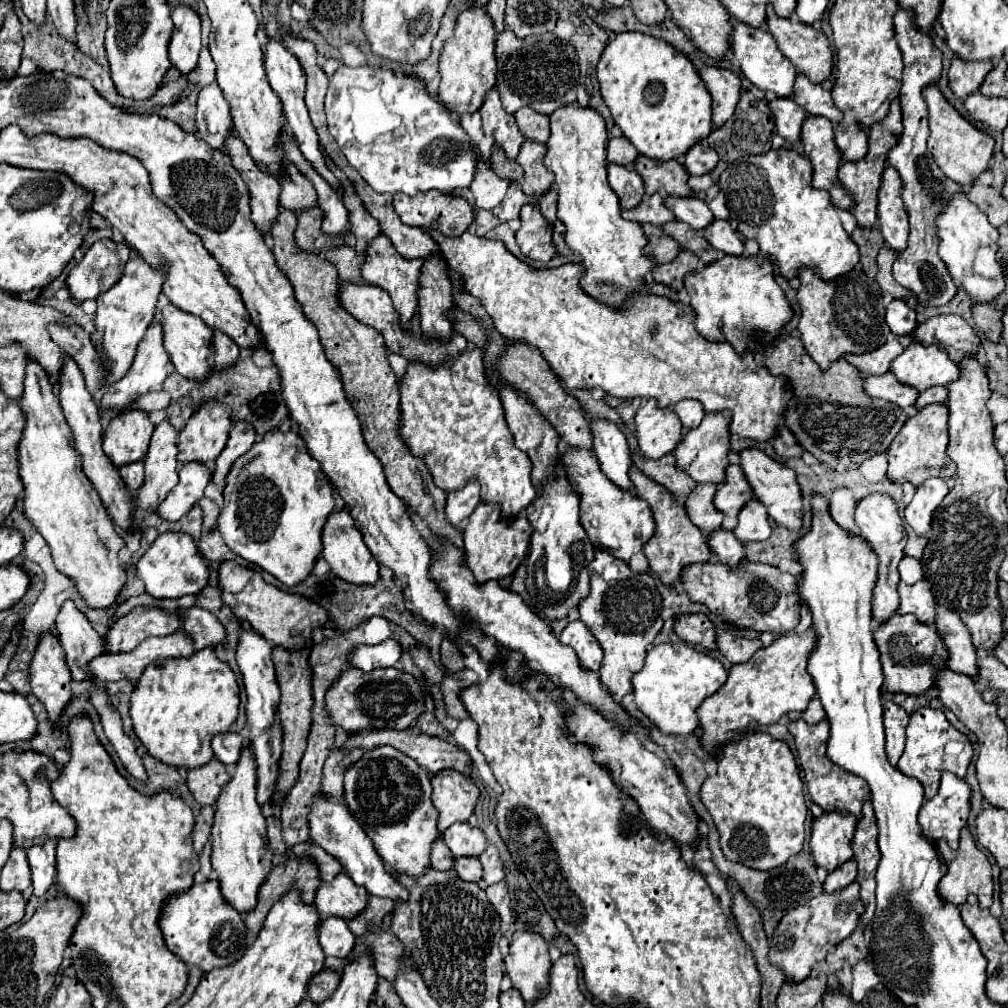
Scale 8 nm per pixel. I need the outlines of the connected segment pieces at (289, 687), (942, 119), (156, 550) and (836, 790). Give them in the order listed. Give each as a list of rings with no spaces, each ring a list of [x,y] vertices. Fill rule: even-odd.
[[[274,649],[272,657],[274,657],[274,665],[276,665],[276,679],[282,691],[282,699],[280,699],[280,707],[278,707],[278,715],[282,719],[282,727],[284,727],[284,751],[282,751],[282,759],[280,759],[280,779],[278,779],[278,787],[276,787],[276,795],[274,795],[274,803],[282,803],[284,795],[290,791],[290,787],[298,781],[298,763],[304,755],[306,749],[306,737],[310,731],[310,707],[312,707],[312,669],[308,665],[308,651],[286,651],[286,649]]]
[[[930,85],[924,89],[924,99],[928,103],[928,123],[930,123],[930,139],[928,139],[928,151],[932,153],[934,161],[942,169],[946,177],[956,181],[958,185],[972,187],[976,177],[984,173],[990,165],[990,157],[994,151],[994,139],[988,133],[982,133],[976,129],[970,121],[966,121],[940,93],[936,85]]]
[[[162,533],[152,543],[152,547],[146,551],[146,555],[138,561],[136,575],[144,581],[146,593],[150,593],[156,599],[168,599],[168,597],[184,597],[190,593],[200,593],[210,579],[210,569],[206,561],[202,559],[194,539],[188,533]]]
[[[796,719],[788,725],[788,733],[794,737],[796,751],[800,765],[804,769],[804,777],[808,783],[808,793],[814,803],[818,803],[824,811],[848,811],[860,819],[862,815],[862,803],[870,799],[870,787],[864,779],[856,775],[848,775],[842,767],[834,765],[826,757],[826,741],[828,741],[828,721],[822,719],[820,723],[806,723],[804,719]]]

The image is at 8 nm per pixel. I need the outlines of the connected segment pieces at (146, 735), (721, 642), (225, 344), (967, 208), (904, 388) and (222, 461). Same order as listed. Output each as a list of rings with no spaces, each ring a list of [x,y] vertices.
[[[202,649],[192,655],[192,659],[168,659],[168,663],[160,665],[152,663],[132,693],[130,717],[148,753],[166,765],[194,769],[206,765],[212,757],[224,765],[236,765],[244,739],[240,733],[226,731],[238,717],[238,703],[236,675],[212,649]]]
[[[720,631],[716,635],[716,645],[718,645],[718,651],[732,663],[744,663],[748,661],[764,643],[760,639],[746,639],[746,637],[740,637],[740,635],[734,635],[734,633],[728,633],[728,631]]]
[[[214,331],[214,347],[216,347],[214,365],[218,371],[232,367],[240,359],[240,347],[236,347],[236,343],[232,343],[232,339],[228,339],[228,335],[220,331]]]
[[[966,189],[958,191],[952,195],[952,199],[948,203],[944,203],[940,215],[936,217],[936,235],[938,235],[938,255],[940,259],[946,263],[952,279],[962,285],[974,303],[980,301],[992,301],[996,299],[996,295],[1000,295],[1004,291],[1004,269],[1002,263],[998,259],[998,231],[990,225],[988,217],[976,207],[976,203],[972,203],[966,195]]]
[[[892,373],[864,377],[864,389],[868,389],[870,397],[884,399],[900,407],[916,405],[918,399],[918,391],[914,387],[908,387],[906,383],[900,383]]]
[[[234,423],[230,429],[230,439],[224,447],[224,451],[220,453],[220,457],[216,459],[216,471],[212,473],[212,481],[216,483],[216,487],[222,491],[226,485],[226,475],[230,473],[234,461],[238,457],[242,457],[254,443],[256,433],[252,431],[252,427],[248,427],[246,423]]]

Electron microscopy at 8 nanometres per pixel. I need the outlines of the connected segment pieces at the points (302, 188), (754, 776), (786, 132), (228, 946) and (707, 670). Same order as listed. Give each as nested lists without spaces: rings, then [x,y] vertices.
[[[292,165],[286,167],[290,173],[280,181],[282,185],[282,193],[280,193],[280,205],[300,213],[306,211],[310,207],[318,205],[318,195],[312,183],[308,183],[308,179],[298,173],[298,169],[292,169]]]
[[[746,733],[726,743],[718,757],[718,773],[704,781],[700,799],[716,823],[726,859],[768,871],[802,851],[804,785],[794,753],[784,741],[776,741],[766,733]]]
[[[774,99],[770,101],[776,131],[788,143],[798,143],[802,135],[802,123],[806,119],[806,111],[794,103],[794,99]]]
[[[216,879],[196,883],[186,893],[172,897],[172,901],[168,901],[162,911],[160,927],[168,949],[178,955],[184,963],[196,965],[206,973],[214,967],[232,965],[246,951],[244,917],[232,907],[228,907],[228,903],[222,899],[220,885]]]
[[[662,643],[648,651],[646,663],[632,679],[638,709],[666,735],[690,735],[698,727],[696,709],[728,679],[724,665],[688,643]]]

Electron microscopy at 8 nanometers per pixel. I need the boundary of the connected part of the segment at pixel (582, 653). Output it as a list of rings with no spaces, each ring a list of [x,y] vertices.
[[[570,621],[560,633],[560,643],[574,649],[578,655],[578,663],[584,671],[598,671],[602,663],[602,647],[594,639],[594,635],[584,627],[582,621]]]

